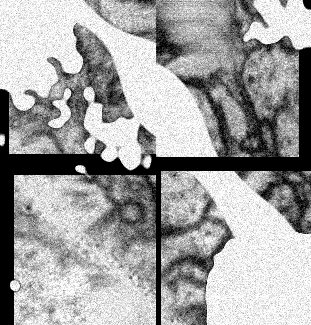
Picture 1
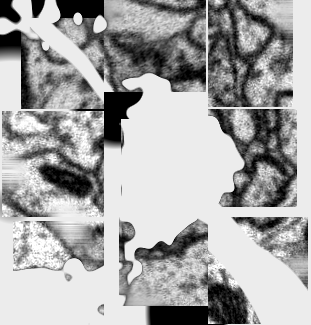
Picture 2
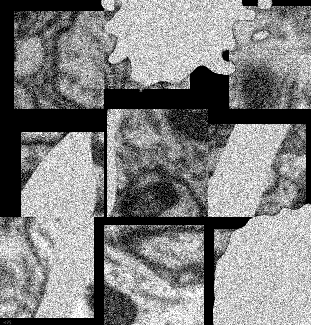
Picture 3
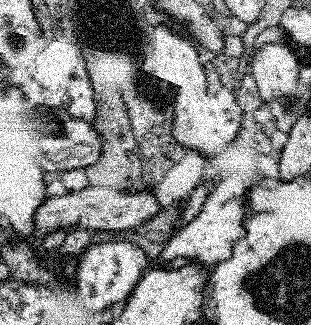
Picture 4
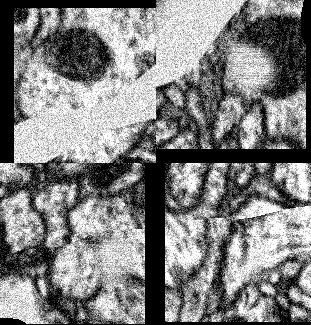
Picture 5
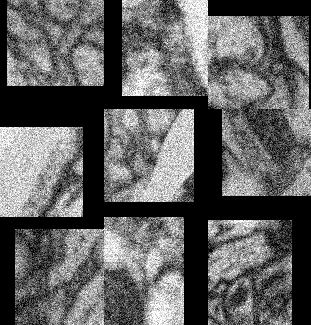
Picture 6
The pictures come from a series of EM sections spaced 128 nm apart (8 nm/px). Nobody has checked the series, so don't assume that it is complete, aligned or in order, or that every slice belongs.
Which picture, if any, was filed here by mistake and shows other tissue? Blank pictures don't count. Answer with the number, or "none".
5

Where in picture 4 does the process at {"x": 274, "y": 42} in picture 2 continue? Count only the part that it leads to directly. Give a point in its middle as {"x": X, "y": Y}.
{"x": 306, "y": 30}

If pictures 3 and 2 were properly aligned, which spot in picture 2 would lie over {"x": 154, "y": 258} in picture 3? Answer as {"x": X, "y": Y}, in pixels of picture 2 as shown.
{"x": 192, "y": 237}

